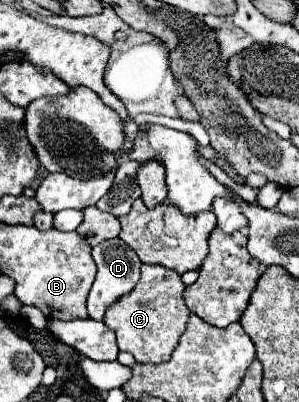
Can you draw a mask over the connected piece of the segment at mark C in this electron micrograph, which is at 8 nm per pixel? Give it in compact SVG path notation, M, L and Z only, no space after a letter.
M142 264L142 278L136 288L114 302L104 318L104 322L116 332L118 348L134 354L136 362L158 364L168 360L178 346L178 340L186 330L190 316L190 310L182 300L184 288L186 286L182 284L178 272L164 266Z

